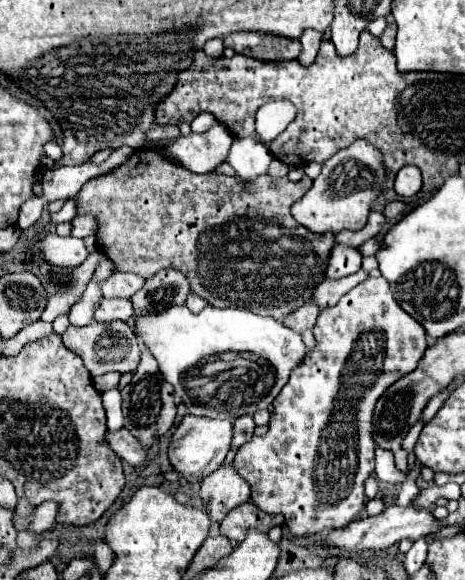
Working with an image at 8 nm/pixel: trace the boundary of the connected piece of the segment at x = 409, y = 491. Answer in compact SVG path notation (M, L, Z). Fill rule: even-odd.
M416 462L412 468L408 468L408 474L406 474L406 480L404 484L398 488L398 498L396 498L396 504L398 506L408 506L410 500L420 492L416 480L420 476L420 470L422 470L422 464Z

